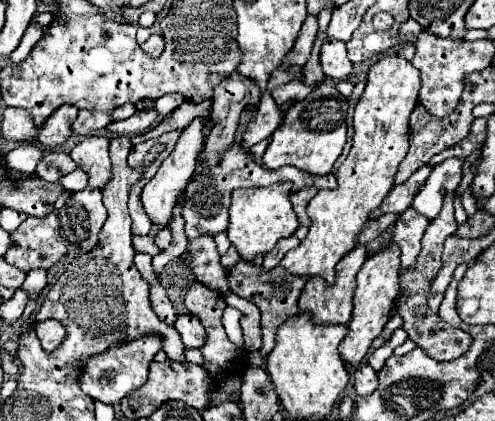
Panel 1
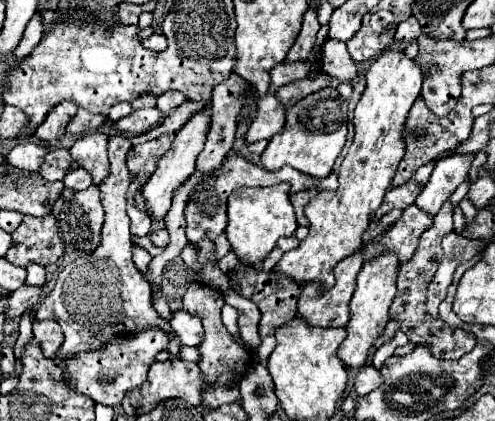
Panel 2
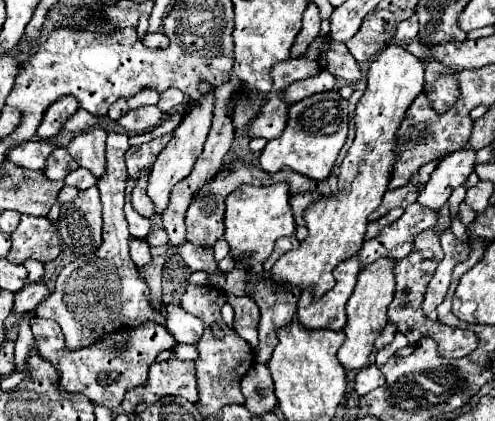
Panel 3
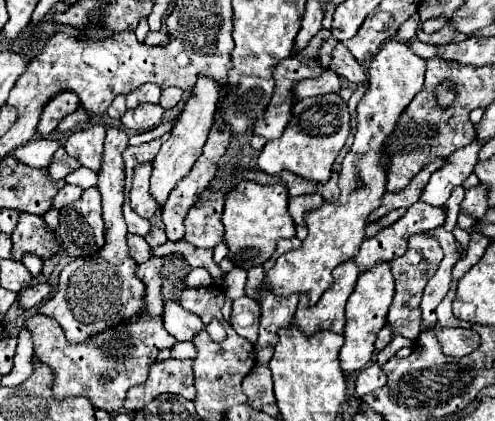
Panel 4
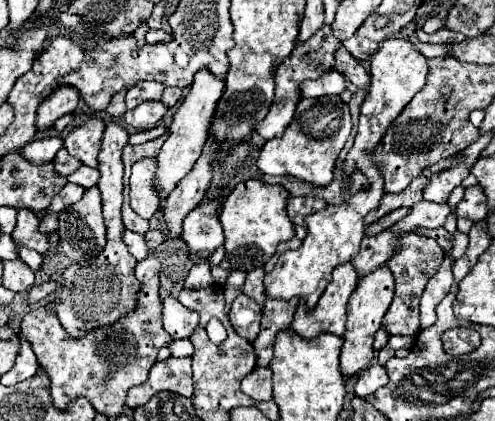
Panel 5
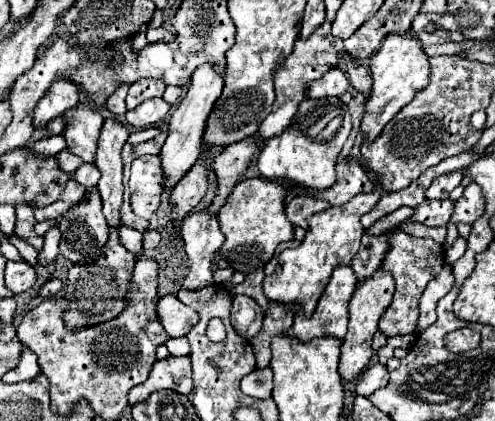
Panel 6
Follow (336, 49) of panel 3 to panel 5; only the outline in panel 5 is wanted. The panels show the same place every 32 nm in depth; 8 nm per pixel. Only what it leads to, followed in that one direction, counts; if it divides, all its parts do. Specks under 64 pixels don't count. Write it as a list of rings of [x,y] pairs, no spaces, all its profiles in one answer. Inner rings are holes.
[[[340,46],[340,52],[336,52],[336,72],[340,72],[348,82],[352,82],[356,88],[364,88],[368,90],[370,86],[370,76],[364,70],[364,66],[360,66],[348,50],[344,50],[344,46]]]

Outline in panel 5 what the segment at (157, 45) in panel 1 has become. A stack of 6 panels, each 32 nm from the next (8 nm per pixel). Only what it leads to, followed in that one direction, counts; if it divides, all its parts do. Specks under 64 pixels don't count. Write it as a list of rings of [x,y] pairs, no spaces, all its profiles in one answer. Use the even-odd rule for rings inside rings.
[[[148,30],[148,34],[146,34],[146,44],[158,44],[158,42],[166,44],[170,40],[172,40],[172,34],[164,32],[164,30]]]

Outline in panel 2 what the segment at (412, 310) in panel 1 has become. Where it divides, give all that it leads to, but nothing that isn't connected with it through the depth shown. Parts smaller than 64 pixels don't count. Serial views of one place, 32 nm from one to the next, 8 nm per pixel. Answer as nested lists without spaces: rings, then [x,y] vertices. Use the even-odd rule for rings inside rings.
[[[446,200],[442,210],[436,214],[434,218],[434,224],[432,228],[428,228],[422,238],[420,238],[420,246],[414,254],[414,258],[408,262],[408,264],[402,264],[400,270],[398,270],[398,294],[390,306],[390,316],[400,320],[400,330],[406,332],[408,340],[414,342],[414,344],[428,344],[428,348],[432,348],[432,356],[436,358],[442,358],[442,360],[456,360],[464,354],[468,354],[474,344],[476,344],[476,338],[474,334],[470,332],[464,332],[460,328],[452,328],[448,324],[444,324],[440,318],[434,318],[434,316],[428,316],[426,308],[424,308],[424,300],[426,300],[426,290],[428,290],[428,284],[432,282],[432,276],[436,274],[438,266],[440,266],[440,258],[442,258],[442,238],[448,234],[448,232],[454,232],[454,222],[452,222],[452,202]]]

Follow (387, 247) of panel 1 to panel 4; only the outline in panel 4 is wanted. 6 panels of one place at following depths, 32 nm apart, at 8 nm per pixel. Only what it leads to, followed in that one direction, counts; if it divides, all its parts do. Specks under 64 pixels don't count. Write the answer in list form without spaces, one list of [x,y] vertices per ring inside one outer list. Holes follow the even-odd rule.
[[[390,262],[374,264],[372,268],[368,268],[366,272],[362,272],[358,276],[356,288],[350,294],[348,304],[346,304],[346,328],[344,328],[346,342],[338,354],[340,366],[346,372],[360,370],[370,362],[378,330],[386,326],[386,314],[388,314],[388,308],[392,304],[392,296],[394,296],[394,276],[390,272]]]

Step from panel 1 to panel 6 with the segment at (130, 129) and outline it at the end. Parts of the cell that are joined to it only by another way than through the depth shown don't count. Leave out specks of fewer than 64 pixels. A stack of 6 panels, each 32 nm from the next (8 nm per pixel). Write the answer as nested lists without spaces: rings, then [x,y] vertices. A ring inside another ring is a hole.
[[[162,98],[144,100],[144,104],[140,104],[138,108],[126,112],[126,122],[134,128],[146,128],[150,124],[160,122],[168,110],[170,110],[170,104],[164,102]]]

